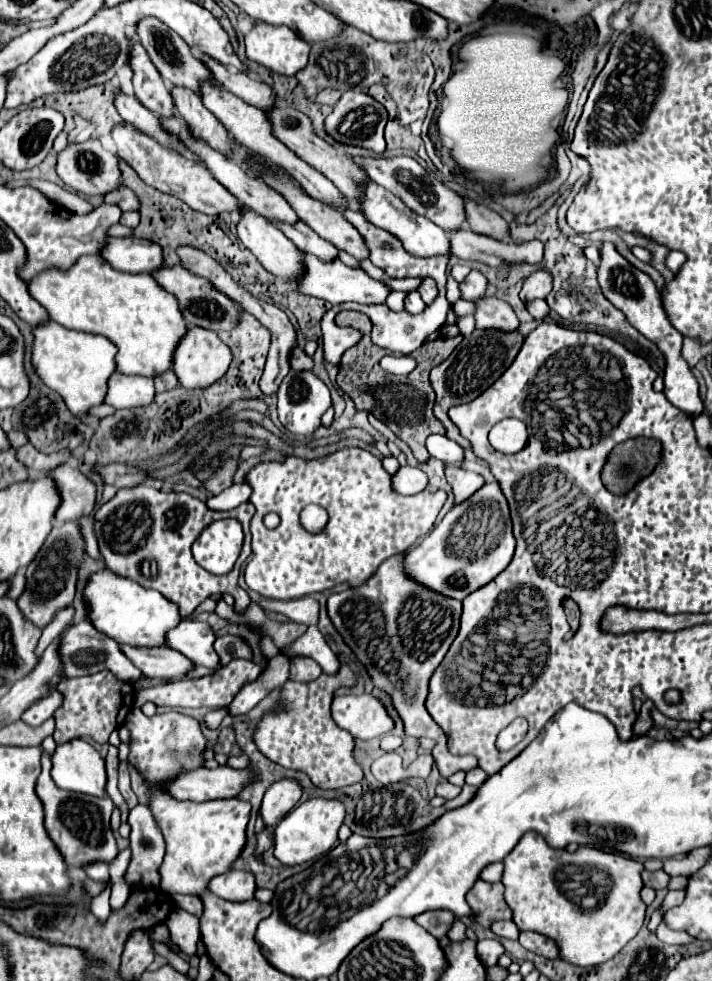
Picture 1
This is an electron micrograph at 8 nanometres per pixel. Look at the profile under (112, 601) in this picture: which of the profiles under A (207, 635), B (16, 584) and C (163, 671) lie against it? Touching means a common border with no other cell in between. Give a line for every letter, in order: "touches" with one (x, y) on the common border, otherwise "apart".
A: touches (167, 631)
B: apart
C: touches (141, 645)

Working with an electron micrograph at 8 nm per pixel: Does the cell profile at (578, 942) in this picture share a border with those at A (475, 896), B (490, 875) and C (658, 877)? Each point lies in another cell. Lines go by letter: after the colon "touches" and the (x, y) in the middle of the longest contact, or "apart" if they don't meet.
A: touches (505, 900)
B: touches (503, 870)
C: touches (641, 877)

